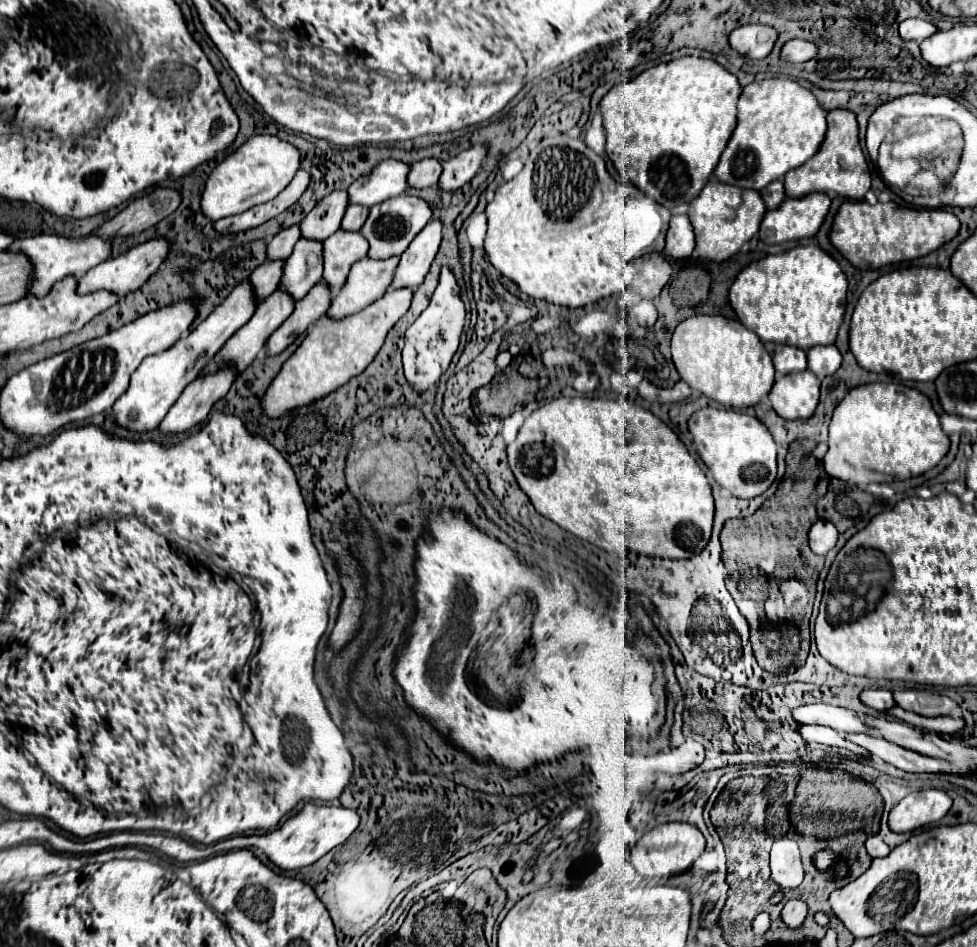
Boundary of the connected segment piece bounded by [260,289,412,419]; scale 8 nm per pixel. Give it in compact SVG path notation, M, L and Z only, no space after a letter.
M394 289L386 291L380 299L364 307L360 313L354 313L342 321L322 317L314 325L314 329L306 335L306 339L300 343L300 347L292 353L292 357L282 365L280 373L268 387L268 393L264 393L260 401L262 413L268 419L280 419L288 415L292 409L306 407L330 395L332 391L348 383L352 377L360 375L380 351L386 333L408 311L410 301L412 301L410 289Z

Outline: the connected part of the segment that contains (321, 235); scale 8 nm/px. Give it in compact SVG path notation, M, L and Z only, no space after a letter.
M334 191L326 195L300 223L300 235L310 241L326 241L340 229L340 221L348 207L346 191Z

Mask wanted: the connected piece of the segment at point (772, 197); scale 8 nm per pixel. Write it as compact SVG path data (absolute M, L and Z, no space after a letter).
M772 181L772 185L766 185L762 191L760 191L764 203L766 203L766 209L776 209L782 201L784 201L784 181Z

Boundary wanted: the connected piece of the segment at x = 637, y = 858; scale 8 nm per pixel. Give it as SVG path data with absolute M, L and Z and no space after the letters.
M664 823L660 827L654 827L634 845L632 865L642 877L668 877L690 869L704 849L706 839L698 827L690 823Z

